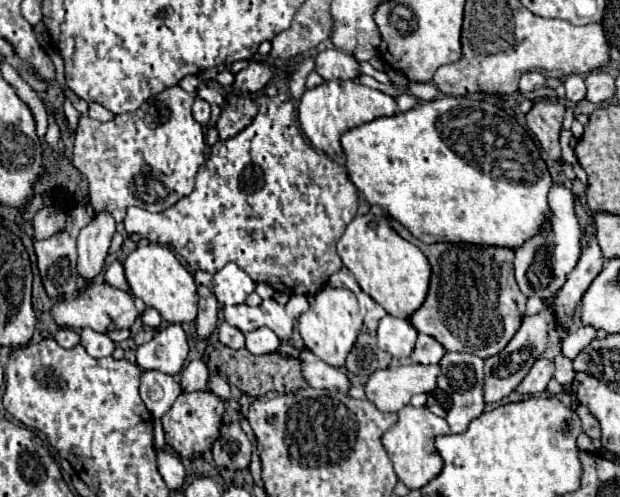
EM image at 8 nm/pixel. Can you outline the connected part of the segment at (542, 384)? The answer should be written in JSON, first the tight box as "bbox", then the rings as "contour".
{"bbox":[516,359,554,395],"contour":[[[538,359],[532,365],[530,373],[516,387],[516,391],[520,395],[538,395],[538,393],[544,393],[548,381],[552,379],[552,375],[554,375],[554,363],[548,361],[548,359]]]}

